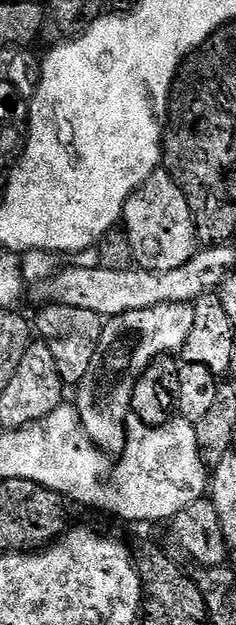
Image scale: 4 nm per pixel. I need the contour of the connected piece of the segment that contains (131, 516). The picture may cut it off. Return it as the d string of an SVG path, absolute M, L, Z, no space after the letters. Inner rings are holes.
M61 404L46 418L28 423L21 429L23 432L36 432L36 436L44 436L44 440L48 440L44 448L48 448L48 456L52 456L52 484L48 484L48 480L39 480L38 485L86 508L112 512L126 522L171 521L178 513L194 507L192 505L207 493L210 474L197 446L197 436L194 432L181 434L176 420L169 420L162 426L143 427L139 429L138 436L128 436L124 455L120 458L121 463L125 463L120 468L123 473L120 482L124 488L116 490L108 488L106 481L99 480L100 453L97 447L91 445L69 405ZM132 464L136 470L134 480L138 488L130 487Z

